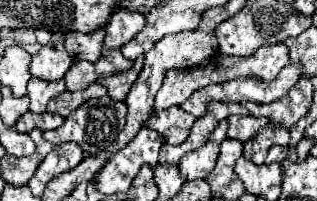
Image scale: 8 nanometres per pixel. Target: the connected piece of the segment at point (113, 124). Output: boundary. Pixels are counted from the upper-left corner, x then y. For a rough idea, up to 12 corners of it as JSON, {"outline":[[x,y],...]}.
{"outline":[[106,95],[80,105],[62,127],[54,145],[84,153],[108,149],[124,127],[126,105]]}

